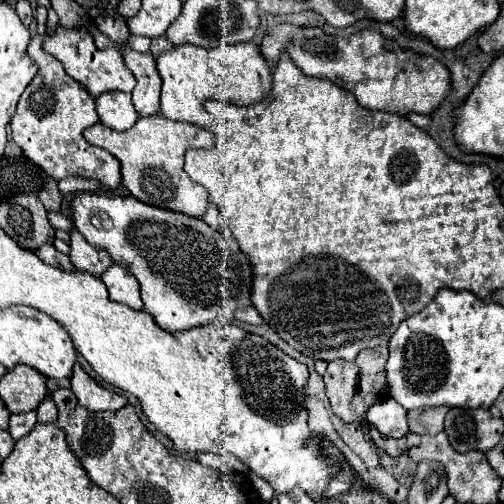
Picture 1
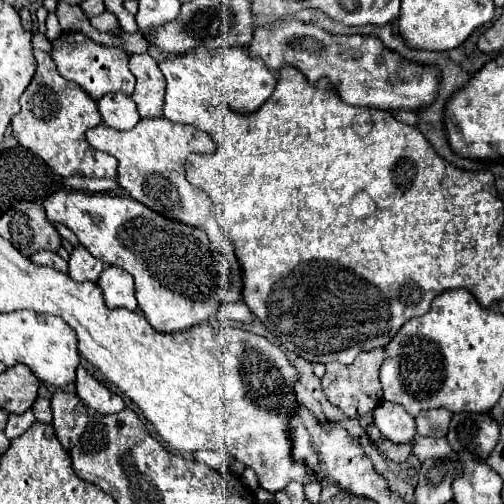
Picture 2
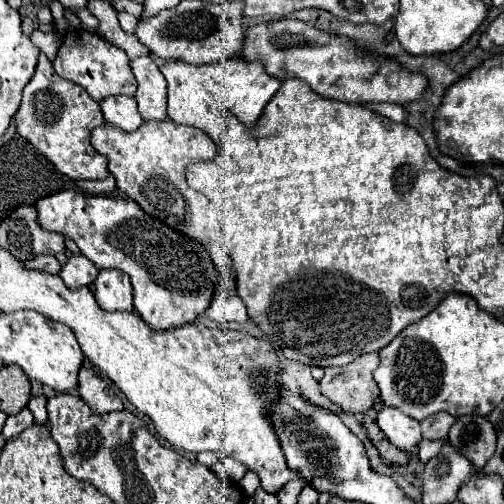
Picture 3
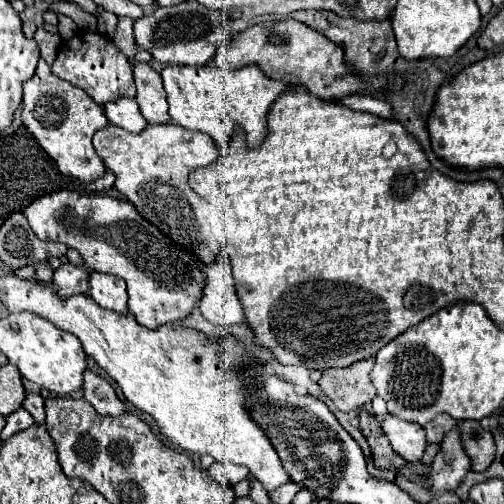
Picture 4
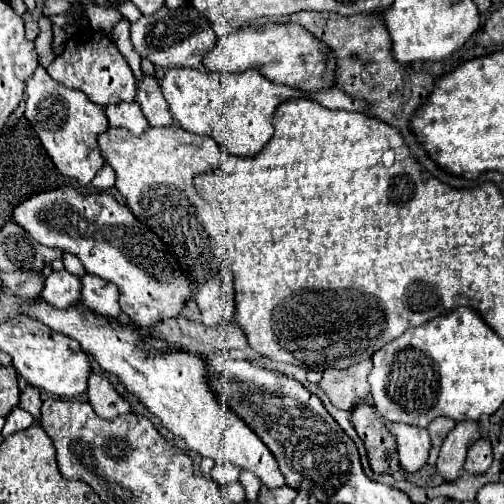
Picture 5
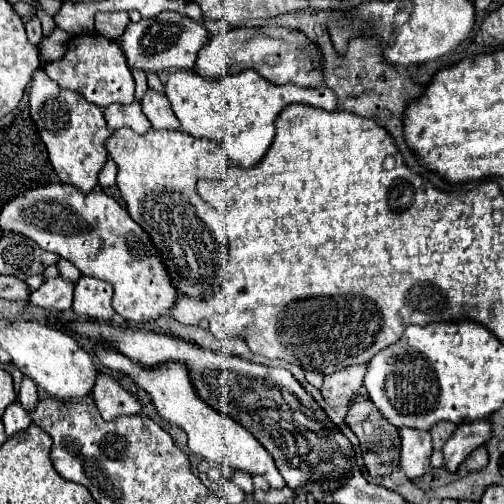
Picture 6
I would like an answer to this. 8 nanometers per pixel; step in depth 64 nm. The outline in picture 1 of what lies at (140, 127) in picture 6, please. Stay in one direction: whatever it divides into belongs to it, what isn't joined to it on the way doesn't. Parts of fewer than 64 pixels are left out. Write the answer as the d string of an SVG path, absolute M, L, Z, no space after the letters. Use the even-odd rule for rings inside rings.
M104 92L96 98L100 122L112 130L128 130L138 120L138 112L126 92Z

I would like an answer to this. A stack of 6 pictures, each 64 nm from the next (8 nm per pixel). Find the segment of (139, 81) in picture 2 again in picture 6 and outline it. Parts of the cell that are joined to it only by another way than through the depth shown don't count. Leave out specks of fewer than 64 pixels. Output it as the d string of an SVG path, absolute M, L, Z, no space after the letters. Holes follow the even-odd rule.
M148 90L140 104L142 104L144 114L152 122L152 128L156 128L156 130L180 130L180 120L172 112L166 96L162 96L154 90Z

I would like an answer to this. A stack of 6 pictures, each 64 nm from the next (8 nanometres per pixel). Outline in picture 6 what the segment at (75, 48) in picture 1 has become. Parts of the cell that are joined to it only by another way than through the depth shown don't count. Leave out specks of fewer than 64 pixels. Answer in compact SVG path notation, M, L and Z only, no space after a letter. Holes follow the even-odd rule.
M100 34L74 36L68 42L68 52L62 60L44 66L44 72L60 86L80 92L88 102L106 108L110 104L132 104L134 102L134 78L124 60L120 46Z

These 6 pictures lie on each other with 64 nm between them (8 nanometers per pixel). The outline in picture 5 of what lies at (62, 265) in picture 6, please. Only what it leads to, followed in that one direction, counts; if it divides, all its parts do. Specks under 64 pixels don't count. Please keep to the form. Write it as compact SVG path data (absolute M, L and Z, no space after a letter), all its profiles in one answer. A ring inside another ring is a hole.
M64 254L64 256L62 256L62 262L64 262L64 268L66 268L70 274L76 274L78 278L86 274L82 262L80 262L76 256L72 256L72 254ZM82 270L84 270L84 272L82 272Z

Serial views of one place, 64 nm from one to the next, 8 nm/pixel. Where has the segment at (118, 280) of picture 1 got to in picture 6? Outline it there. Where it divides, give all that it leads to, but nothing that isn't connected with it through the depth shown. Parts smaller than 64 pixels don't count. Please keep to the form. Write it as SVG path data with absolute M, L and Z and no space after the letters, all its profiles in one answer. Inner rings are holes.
M80 276L74 286L72 310L76 316L88 316L94 320L110 320L112 312L112 286L104 280Z

